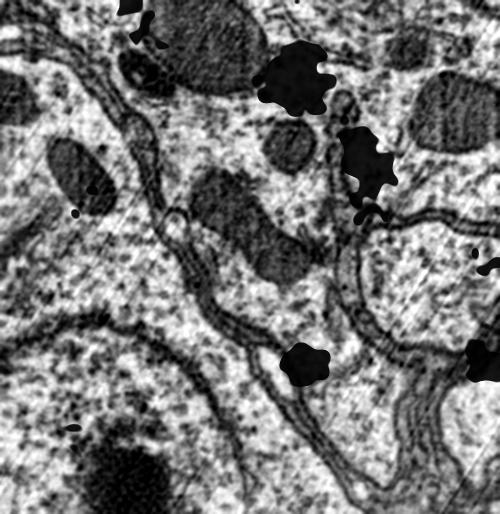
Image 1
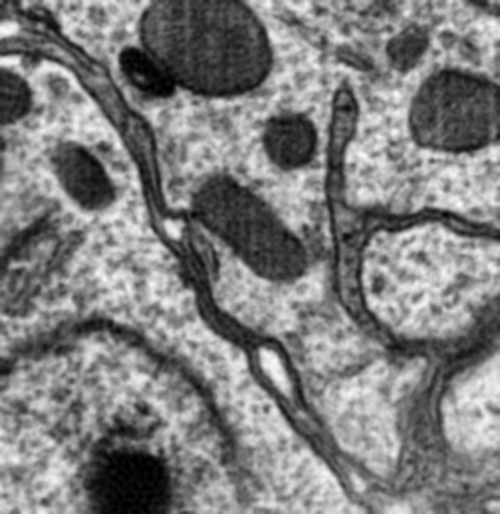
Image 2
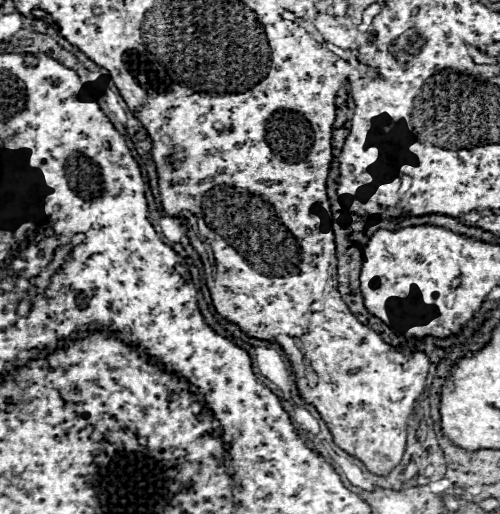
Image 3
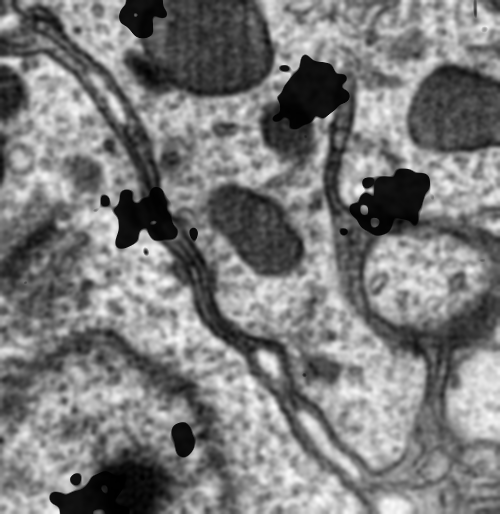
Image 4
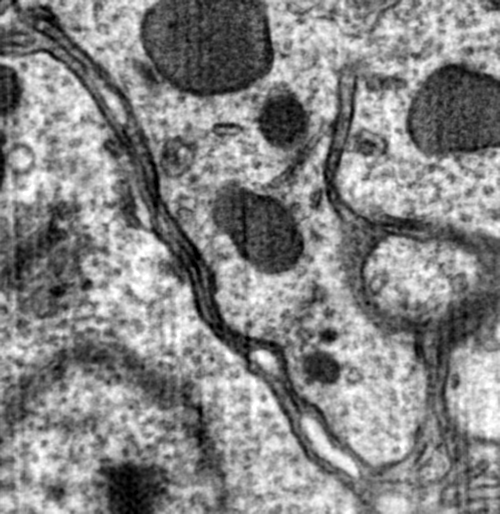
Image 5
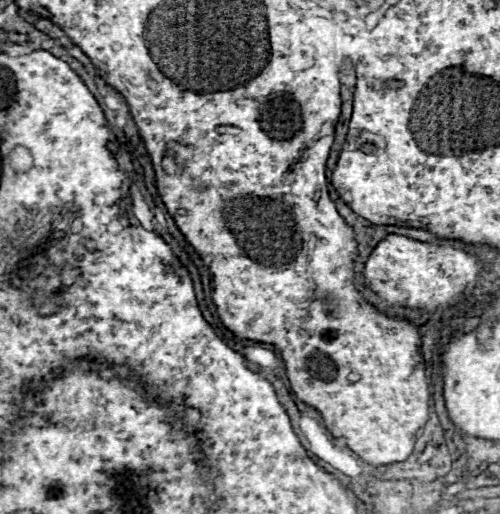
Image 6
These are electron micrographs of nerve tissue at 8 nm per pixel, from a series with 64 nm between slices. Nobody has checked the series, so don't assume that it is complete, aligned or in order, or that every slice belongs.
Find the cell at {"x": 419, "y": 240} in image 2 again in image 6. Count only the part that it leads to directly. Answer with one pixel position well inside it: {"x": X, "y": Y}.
{"x": 426, "y": 277}

